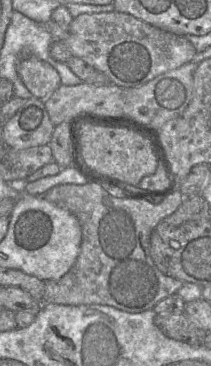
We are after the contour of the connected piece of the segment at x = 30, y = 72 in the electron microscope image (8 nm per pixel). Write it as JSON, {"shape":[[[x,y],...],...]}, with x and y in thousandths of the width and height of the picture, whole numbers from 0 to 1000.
{"shape":[[[166,153],[100,156],[81,199],[118,238],[180,270],[227,268],[289,232],[270,191]]]}

